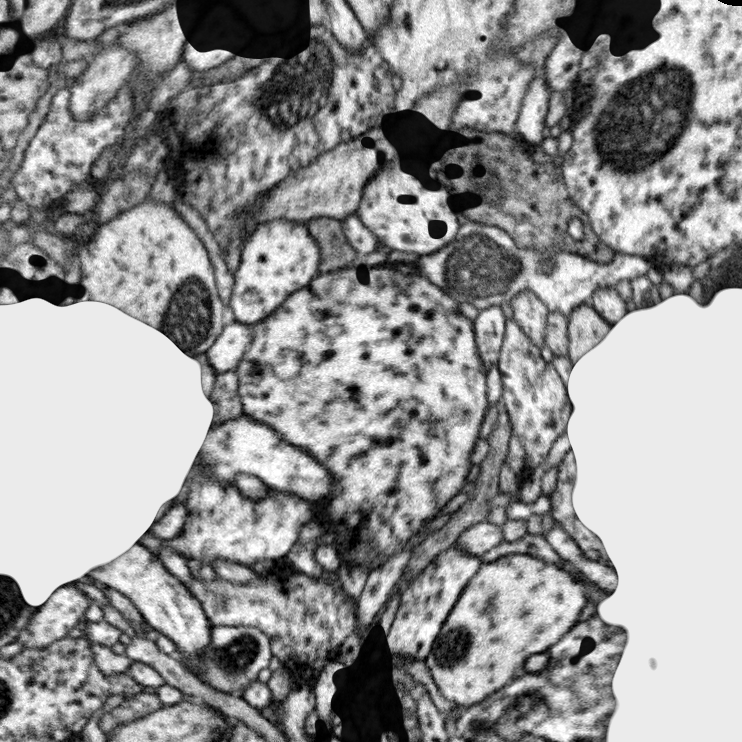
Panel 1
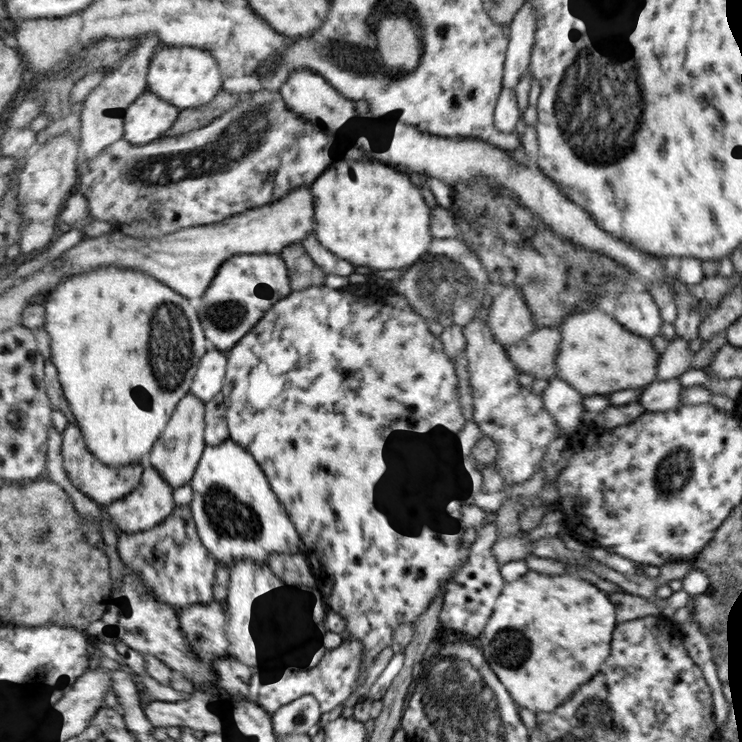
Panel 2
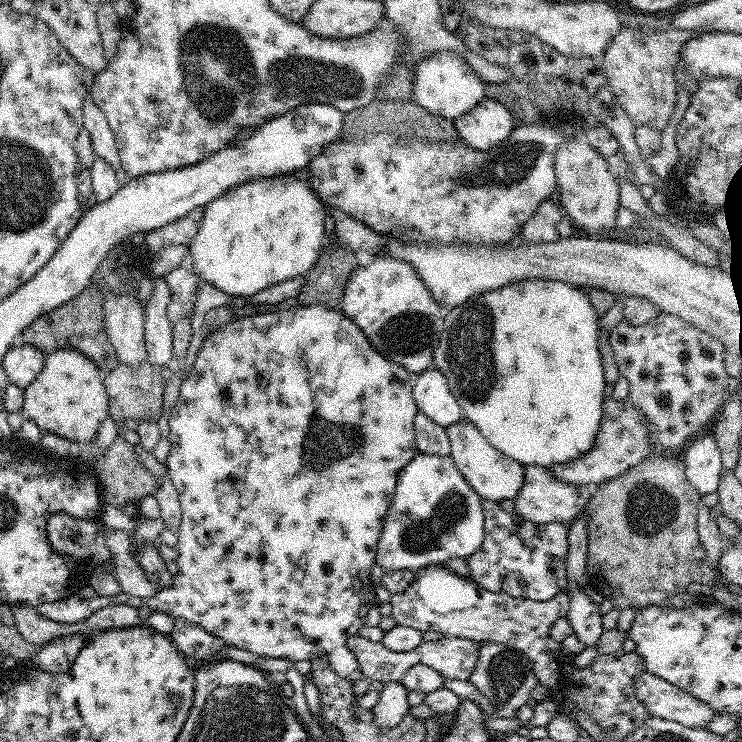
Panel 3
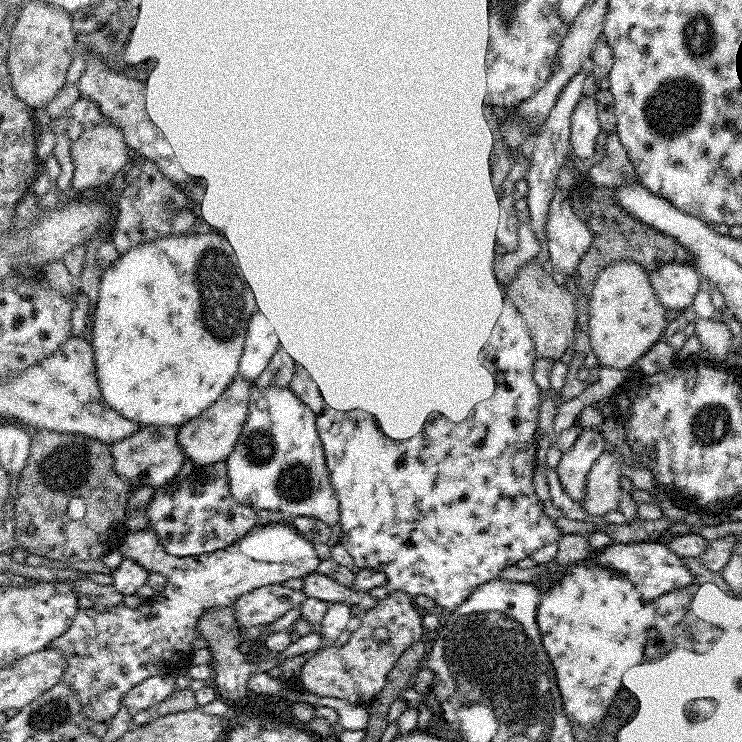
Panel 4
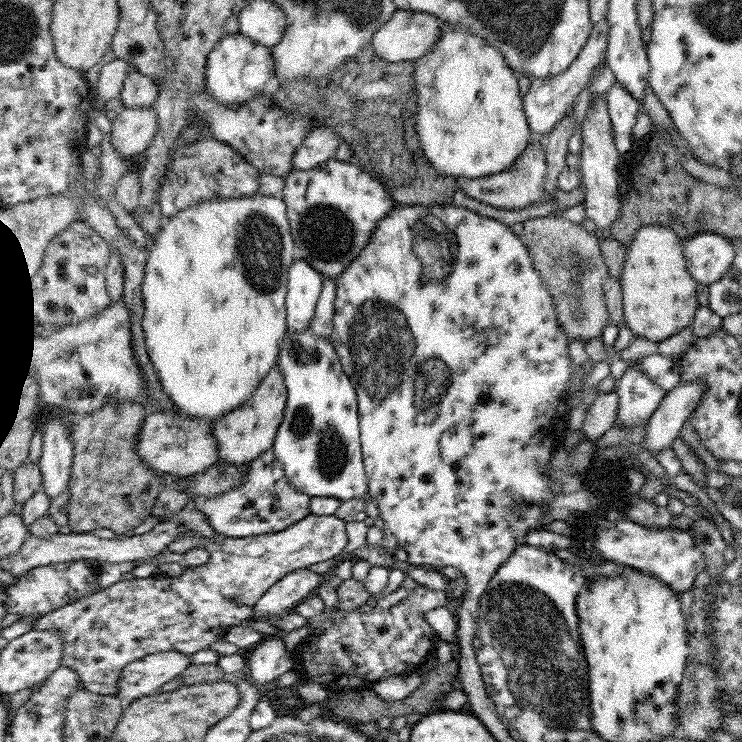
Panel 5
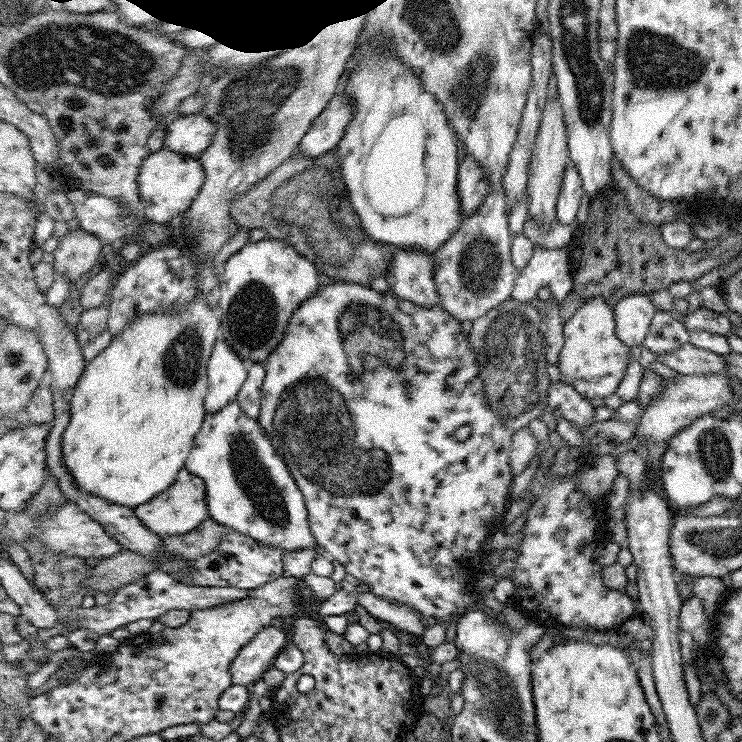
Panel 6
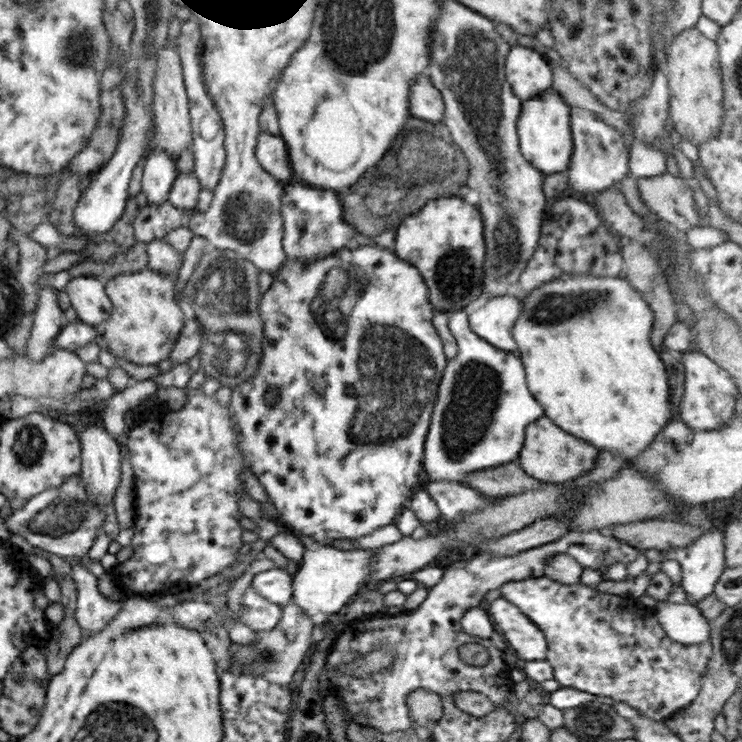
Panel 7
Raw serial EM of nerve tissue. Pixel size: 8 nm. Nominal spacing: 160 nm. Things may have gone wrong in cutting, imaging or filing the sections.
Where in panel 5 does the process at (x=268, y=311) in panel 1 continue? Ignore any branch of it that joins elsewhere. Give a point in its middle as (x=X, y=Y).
(x=334, y=208)

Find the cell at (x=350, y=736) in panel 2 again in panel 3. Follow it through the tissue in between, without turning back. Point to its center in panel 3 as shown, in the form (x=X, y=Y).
(x=393, y=704)

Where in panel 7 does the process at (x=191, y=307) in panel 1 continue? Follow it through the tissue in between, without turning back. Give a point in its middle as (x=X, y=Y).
(x=583, y=343)

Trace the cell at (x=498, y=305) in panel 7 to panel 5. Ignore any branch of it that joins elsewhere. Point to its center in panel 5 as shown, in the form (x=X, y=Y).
(x=305, y=285)

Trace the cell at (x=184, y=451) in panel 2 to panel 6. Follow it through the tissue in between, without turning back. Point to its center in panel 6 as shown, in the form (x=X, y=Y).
(x=178, y=512)

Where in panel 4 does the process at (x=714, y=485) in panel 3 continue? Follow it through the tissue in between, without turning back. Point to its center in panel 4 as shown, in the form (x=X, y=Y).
(x=14, y=445)

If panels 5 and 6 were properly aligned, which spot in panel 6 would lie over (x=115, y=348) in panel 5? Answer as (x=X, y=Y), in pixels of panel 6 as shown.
(x=38, y=457)

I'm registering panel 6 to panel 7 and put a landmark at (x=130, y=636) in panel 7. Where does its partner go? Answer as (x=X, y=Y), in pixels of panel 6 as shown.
(x=607, y=673)

